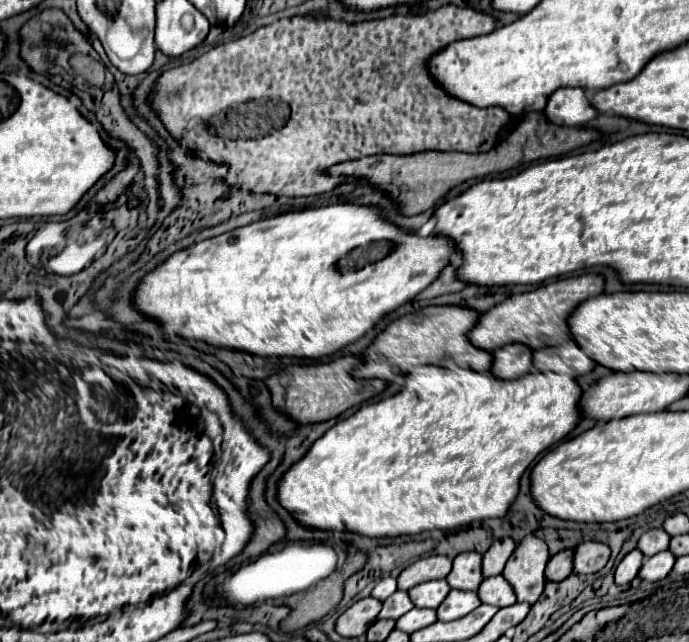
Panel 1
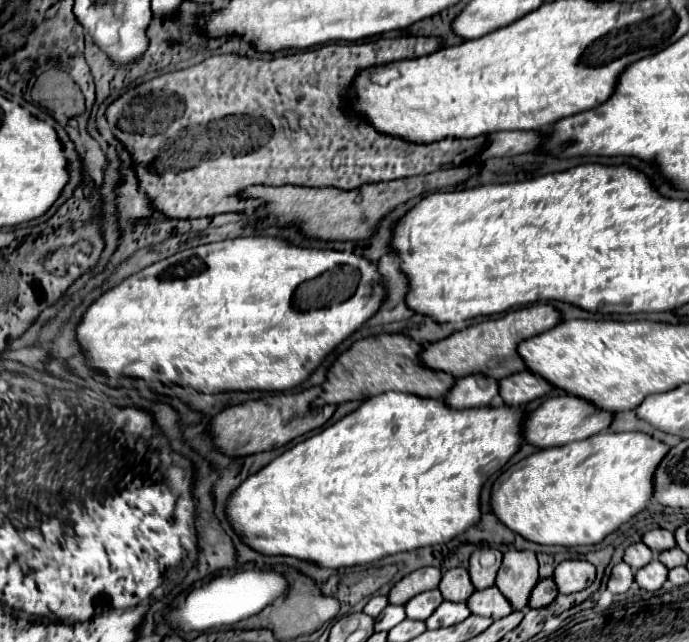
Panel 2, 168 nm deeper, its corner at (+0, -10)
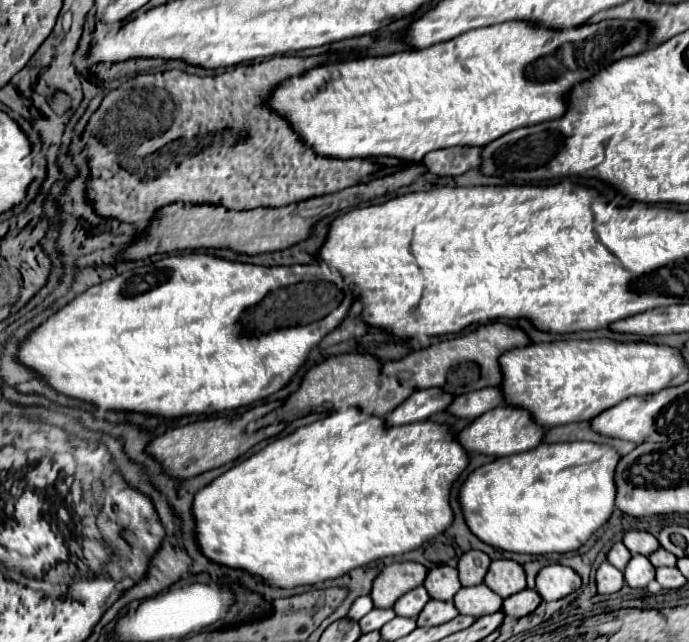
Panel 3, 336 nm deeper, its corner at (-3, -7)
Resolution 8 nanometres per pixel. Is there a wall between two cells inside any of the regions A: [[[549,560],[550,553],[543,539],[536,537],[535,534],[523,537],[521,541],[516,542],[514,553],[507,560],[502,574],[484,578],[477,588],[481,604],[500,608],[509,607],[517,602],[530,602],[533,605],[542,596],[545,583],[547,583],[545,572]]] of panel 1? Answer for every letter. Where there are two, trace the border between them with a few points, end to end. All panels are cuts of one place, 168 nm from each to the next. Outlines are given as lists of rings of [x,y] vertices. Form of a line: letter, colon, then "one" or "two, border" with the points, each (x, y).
A: two, border (502, 573), (511, 587), (518, 601)

